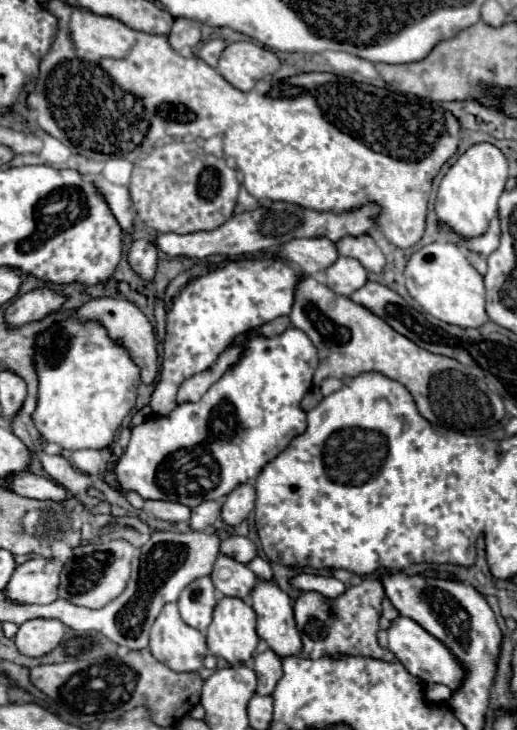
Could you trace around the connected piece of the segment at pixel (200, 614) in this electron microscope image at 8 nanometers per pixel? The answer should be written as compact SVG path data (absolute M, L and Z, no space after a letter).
M201 577L189 583L179 597L179 611L183 621L199 631L207 631L207 627L211 625L215 605L217 597L211 577Z

